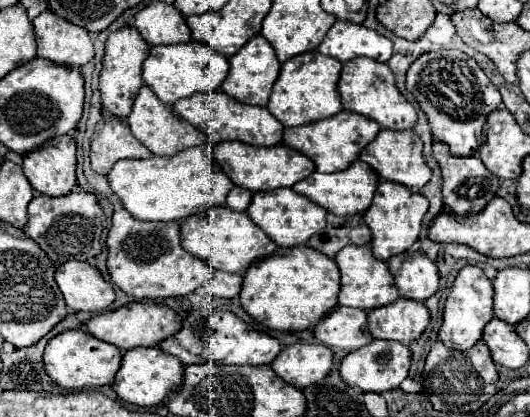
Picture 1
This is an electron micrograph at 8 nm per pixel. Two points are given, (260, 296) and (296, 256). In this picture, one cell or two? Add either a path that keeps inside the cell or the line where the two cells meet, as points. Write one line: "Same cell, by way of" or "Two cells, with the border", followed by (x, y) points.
Same cell, by way of (271, 285)

